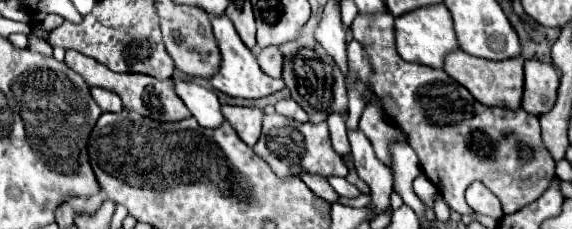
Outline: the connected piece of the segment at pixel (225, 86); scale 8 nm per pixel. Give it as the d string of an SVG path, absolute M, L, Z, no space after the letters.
M219 16L219 18L213 18L211 20L213 24L213 34L217 38L217 44L219 44L219 50L221 50L221 66L219 66L219 72L215 76L209 78L211 86L219 92L225 92L229 96L237 96L237 98L263 98L263 96L269 96L281 88L285 88L283 80L275 80L275 78L269 78L261 72L253 52L241 42L239 34L235 32L231 20L227 20L227 16Z

